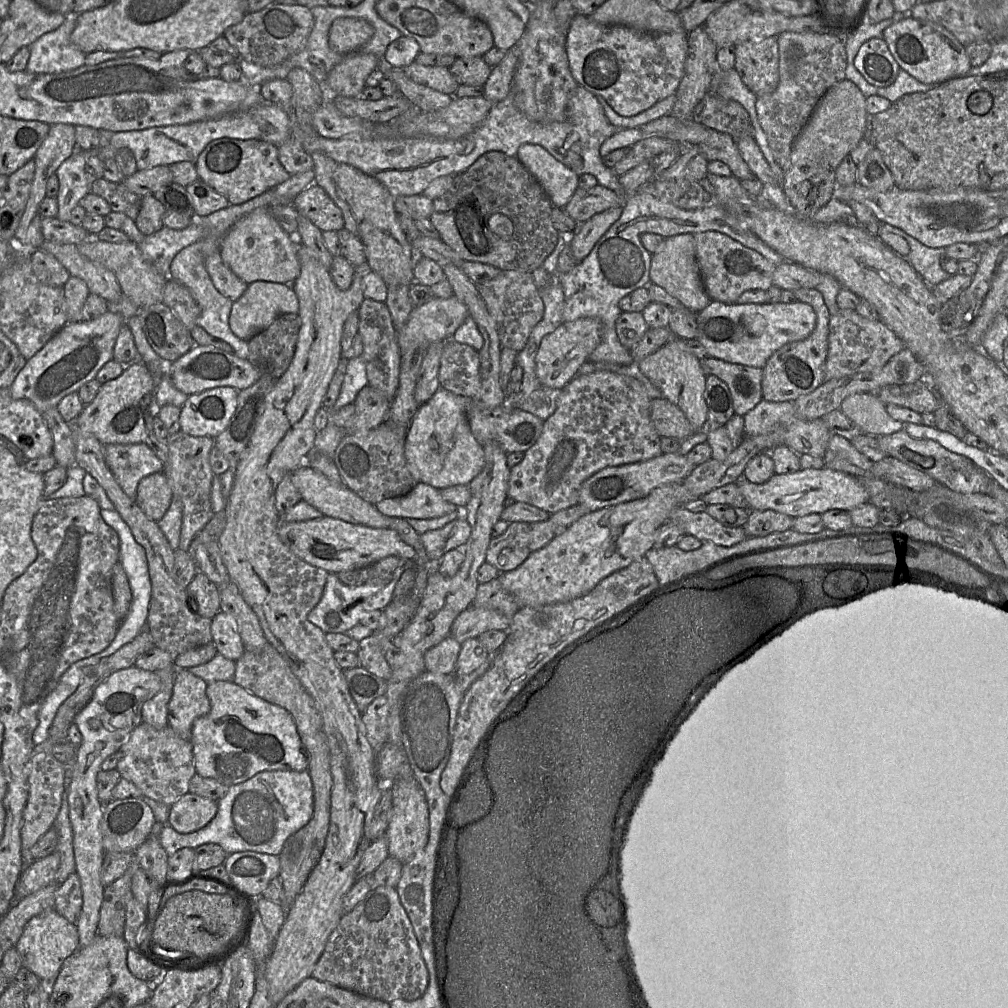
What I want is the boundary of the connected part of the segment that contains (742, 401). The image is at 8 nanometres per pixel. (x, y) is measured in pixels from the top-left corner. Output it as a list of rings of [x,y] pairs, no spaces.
[[[709,356],[700,360],[700,366],[706,376],[714,375],[728,386],[736,415],[743,417],[763,399],[763,369],[733,364]]]

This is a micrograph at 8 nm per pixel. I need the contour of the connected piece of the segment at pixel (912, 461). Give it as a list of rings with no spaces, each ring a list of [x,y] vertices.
[[[904,430],[895,433],[877,436],[880,448],[886,456],[924,472],[937,483],[943,484],[950,490],[963,494],[987,494],[991,490],[992,478],[969,458],[953,453],[938,442],[931,439],[918,439],[911,437]]]

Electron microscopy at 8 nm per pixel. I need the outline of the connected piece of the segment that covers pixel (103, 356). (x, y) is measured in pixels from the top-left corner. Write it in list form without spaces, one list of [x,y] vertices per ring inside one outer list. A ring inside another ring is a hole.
[[[110,311],[92,321],[68,322],[35,355],[26,360],[9,387],[11,397],[30,401],[41,413],[56,407],[64,396],[77,392],[86,382],[95,379],[102,366],[113,359],[114,345],[125,322],[120,314]]]

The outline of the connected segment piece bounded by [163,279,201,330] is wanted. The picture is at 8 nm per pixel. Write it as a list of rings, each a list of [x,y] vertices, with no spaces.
[[[168,279],[163,292],[167,305],[187,330],[197,325],[201,310],[189,289],[181,283]]]

